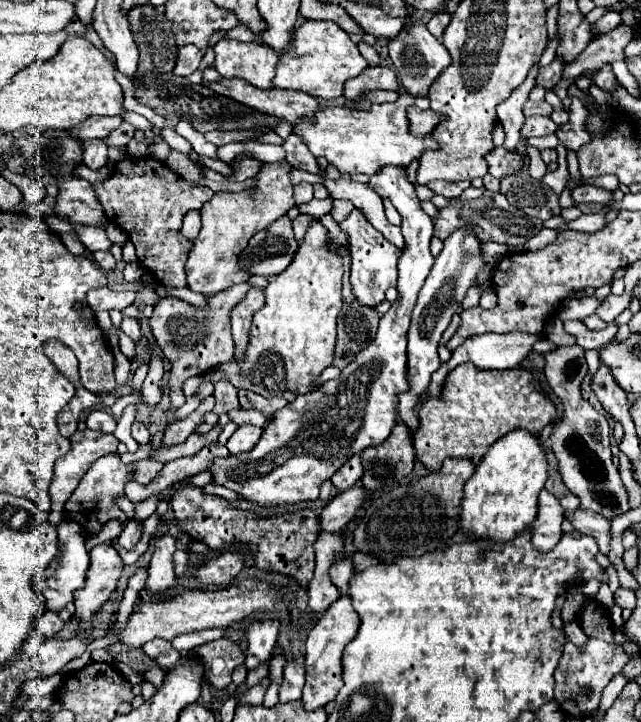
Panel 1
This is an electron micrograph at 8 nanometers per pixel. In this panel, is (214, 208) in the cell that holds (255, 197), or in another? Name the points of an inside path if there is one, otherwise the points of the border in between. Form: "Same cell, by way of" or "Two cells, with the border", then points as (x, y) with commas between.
Same cell, by way of (219, 208)

